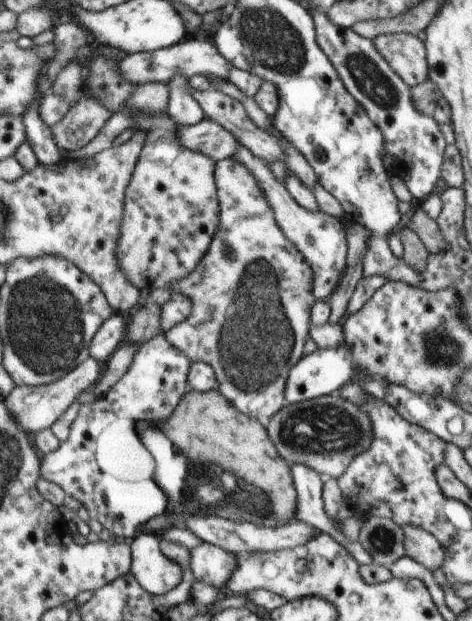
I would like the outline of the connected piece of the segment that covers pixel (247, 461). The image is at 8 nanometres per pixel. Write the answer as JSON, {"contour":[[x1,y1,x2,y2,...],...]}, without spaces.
{"contour":[[190,389,180,398,171,416,159,425,171,439,176,451,186,453,190,457,190,461,194,461,194,463,207,463,204,465,208,468,207,473,215,473,215,476,222,477,222,484,228,491,236,489,238,486,238,509,230,509,232,513,238,511,238,522,252,521,257,526,272,527,286,525,293,519,297,493,290,466,277,452,267,428,262,426,256,418,245,416,244,413,234,408,219,389,211,389,204,393]]}

